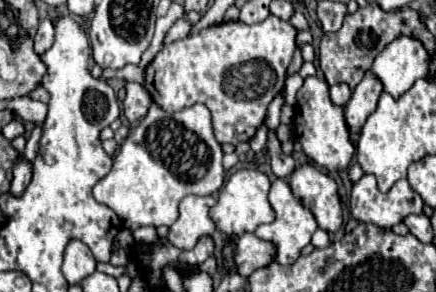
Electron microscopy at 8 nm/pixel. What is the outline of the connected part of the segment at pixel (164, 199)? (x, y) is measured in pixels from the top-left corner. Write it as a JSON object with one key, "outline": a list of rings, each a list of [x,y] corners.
{"outline":[[[151,104],[147,116],[139,122],[137,130],[131,132],[117,150],[111,172],[95,184],[93,196],[97,202],[109,206],[129,230],[135,230],[139,226],[157,228],[157,226],[171,226],[177,220],[177,206],[183,196],[187,194],[211,196],[219,192],[223,180],[225,180],[223,150],[213,136],[211,112],[207,112],[203,104],[193,104],[191,108],[185,108],[181,112],[167,114],[157,104]]]}

